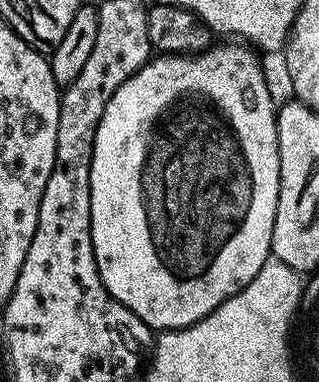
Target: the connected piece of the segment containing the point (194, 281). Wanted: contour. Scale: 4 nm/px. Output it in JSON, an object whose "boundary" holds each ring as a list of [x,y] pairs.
{"boundary":[[[227,41],[224,47],[212,45],[200,55],[161,55],[156,54],[147,60],[147,64],[105,105],[105,113],[97,125],[93,161],[91,162],[91,240],[97,269],[105,289],[121,305],[125,305],[152,332],[176,331],[185,329],[201,321],[217,305],[237,294],[246,283],[257,277],[257,269],[272,258],[271,242],[273,225],[277,217],[279,200],[279,150],[277,149],[277,103],[271,100],[271,91],[267,88],[267,79],[263,76],[260,56],[250,46]]]}

